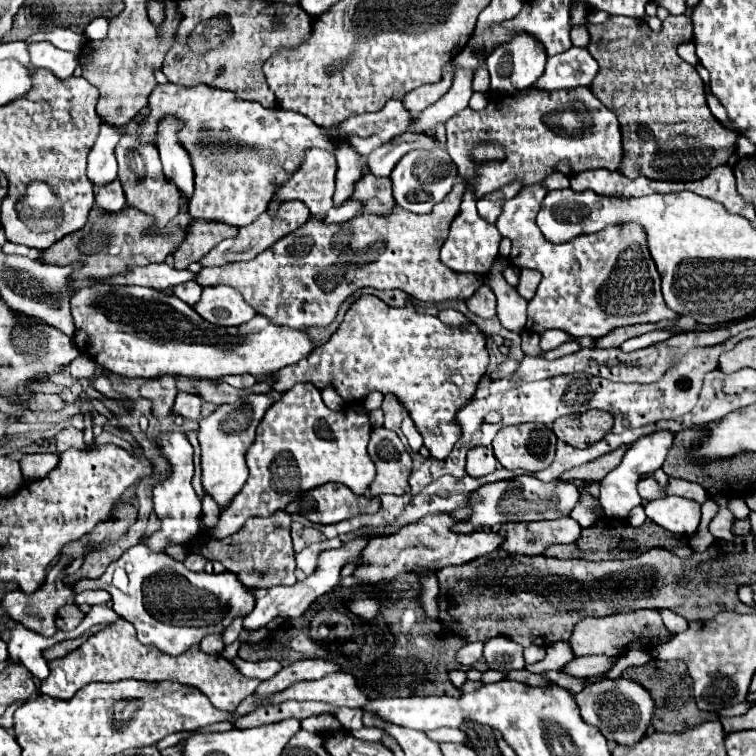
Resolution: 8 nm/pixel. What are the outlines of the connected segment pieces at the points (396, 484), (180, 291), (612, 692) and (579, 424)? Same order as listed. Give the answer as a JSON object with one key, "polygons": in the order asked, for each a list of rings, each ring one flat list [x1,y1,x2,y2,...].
{"polygons":[[[375,428,371,432,369,456,377,466,377,476,371,484,371,496,409,492,407,478,411,474,411,456,393,430]],[[195,280,183,282,183,284,179,284,179,286,173,288,173,294,179,296,179,298,181,298,183,302,187,302,189,306,193,306,193,302,197,302,197,298,199,298,199,294,201,294,201,286,199,286]],[[605,678,597,684,589,684,589,686,585,686,585,690,575,694,575,702,581,710,581,718,589,726,599,728,599,732,611,744,619,744,619,746,627,746,627,748,635,746,637,742,641,742,641,738,645,738,645,732,651,724,653,708,655,708,651,694,641,684,637,684,629,678,613,678,613,680]],[[587,410,583,414,569,414,561,416,553,422,553,432,559,440,575,446,585,448,593,442,599,442,613,426,613,416,603,410]]]}

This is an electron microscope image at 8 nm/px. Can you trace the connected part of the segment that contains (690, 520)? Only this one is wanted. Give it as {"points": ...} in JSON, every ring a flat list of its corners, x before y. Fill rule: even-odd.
{"points":[[665,496,645,506,645,514,659,526,675,534,691,536,701,522,701,508,695,500]]}

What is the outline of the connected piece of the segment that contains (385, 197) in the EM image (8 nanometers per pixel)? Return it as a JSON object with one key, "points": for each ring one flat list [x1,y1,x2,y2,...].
{"points":[[371,172,363,174,361,180,355,182,355,190,349,200,361,202,361,210,371,214,391,214,391,210,395,208,391,180,377,178]]}

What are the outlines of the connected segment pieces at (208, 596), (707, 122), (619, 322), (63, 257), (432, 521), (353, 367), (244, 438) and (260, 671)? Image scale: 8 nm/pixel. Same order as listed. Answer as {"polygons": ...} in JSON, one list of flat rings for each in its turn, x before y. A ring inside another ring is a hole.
{"polygons":[[[145,544,129,548,101,578,75,584,75,592,95,588,111,594,115,612,135,626,141,644,153,644,169,656,187,652,209,634,223,634,235,618,245,618,255,606,255,588,245,586,235,572,191,572,167,554,153,554]],[[581,2,573,8,573,26,587,24,591,34,589,52,599,62,599,74,591,84,593,94,611,110,615,112,621,134,623,134,623,152,625,160,619,166,619,172,627,178,637,176,657,176,655,172,663,168,663,178,651,178,651,180,699,180,705,178,713,168,727,164,729,156,735,154,735,142,737,132,727,130,709,110,705,100,705,86,699,76,699,72,681,60,677,54,677,46,683,42,693,40,693,20,691,16,684,14,669,15,662,22,661,32,653,32,643,20,639,18,627,18,627,16,611,16,603,24,589,24,583,20,583,10,587,6,581,6]],[[538,182,531,186,521,188,521,192,505,202,503,214,497,218,495,226,501,232,501,236,509,238,513,242,511,256,513,262,517,262,519,268,533,268,543,274,543,280,537,288,537,294,529,302,527,308,527,330,543,334,543,330,549,328,561,328,569,332,571,336,589,336,589,338,601,338,613,328,639,324,639,322,661,322,661,320,675,320,679,318,677,312,669,310,659,286,659,272,655,268,655,262,649,256,645,234,641,226,607,226,605,230,597,234,587,234,583,238,573,238,573,242,565,244,551,244,545,240,541,230,536,224,536,216,541,208,541,202,548,190]],[[93,208,89,212,87,224,81,230,67,234,63,240,55,242,49,250,41,250,39,260,45,264,55,264,55,266,67,266,67,264,83,266,85,254,87,254,87,278,103,280,117,274,125,274,137,266,165,262,165,258,177,248,177,244,183,242,183,236,185,236,183,232,191,222,193,218,189,216,185,208,173,222,169,222,169,226,165,226,165,230,149,230,149,216,141,214,139,210,123,208,119,212,105,212,99,208]],[[427,514,419,522,403,526,399,532,391,536,375,536,365,546,361,560,363,564,355,572,355,576,363,578,367,584,377,584,381,580,389,580,401,572,413,572,417,568,429,568,439,572,445,566,457,566,471,562,483,554,489,554,499,548,501,536,495,532,477,530,477,534,457,534,451,530,453,522,457,522,449,514]],[[363,294,351,304,351,308,345,314,345,320,325,344,319,344,317,350,313,350,309,356,305,356,293,366,281,368,275,374,277,382,273,390,285,392,299,382,313,382,319,388,331,384,341,394,341,398,345,398,345,402,359,402,369,392,375,390,383,394,391,392,405,404,431,456,445,458,451,452,453,444,459,440,459,426,453,422,455,414,473,396,477,382,487,370,487,364,489,364,489,354,485,348,485,336,475,324,471,328,449,328,441,324,437,316,415,312,413,304,407,304,405,308,391,308,379,298,371,294]],[[249,394,239,404,223,404,217,410,199,420,199,444,201,444,201,466,203,466,203,488,209,492,219,506,227,506,231,498,241,490,247,480,245,454,255,442,255,430,265,412,275,404,269,394]],[[235,656,231,660,237,670,247,676,247,678,259,678,259,680,267,680,271,678,273,674,277,674,277,670,281,670,281,664,277,660,263,660,263,662,247,662,247,660,241,660,239,656]]]}

